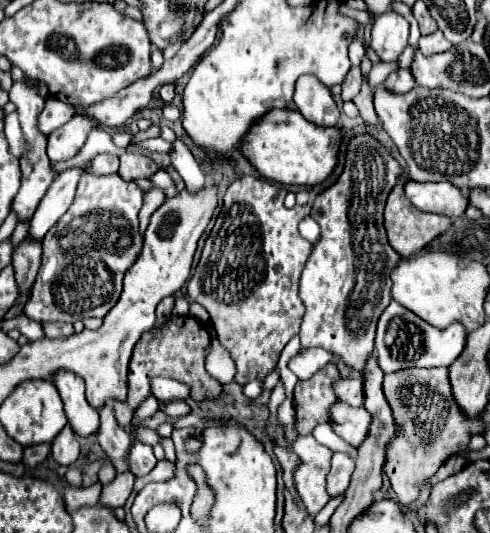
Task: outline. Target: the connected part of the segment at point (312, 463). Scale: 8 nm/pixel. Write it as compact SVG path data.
M311 434L297 436L293 452L301 458L301 466L295 470L295 486L307 512L315 516L327 502L329 494L325 490L325 478L329 474L333 452L319 444Z

